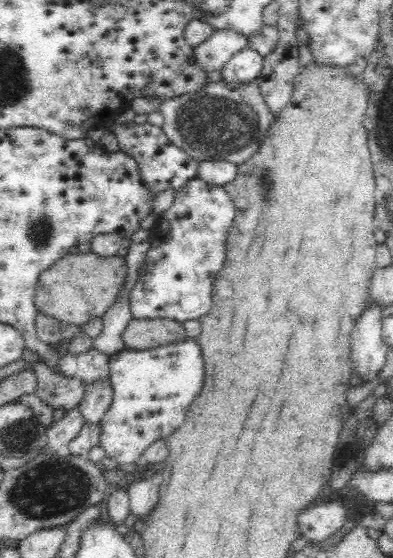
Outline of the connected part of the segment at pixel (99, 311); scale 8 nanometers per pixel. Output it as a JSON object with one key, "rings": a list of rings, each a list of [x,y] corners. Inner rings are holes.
{"rings":[[[91,250],[88,253],[68,253],[56,260],[56,263],[50,269],[40,273],[33,295],[34,305],[38,313],[58,319],[70,330],[81,327],[92,317],[102,317],[103,313],[118,299],[126,281],[127,269],[125,257],[118,254],[110,257],[100,257]]]}

